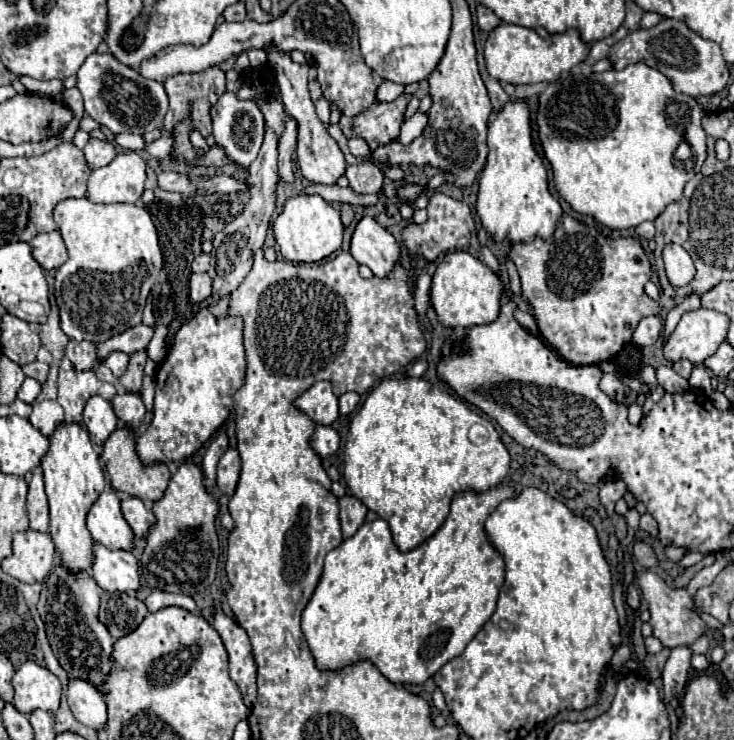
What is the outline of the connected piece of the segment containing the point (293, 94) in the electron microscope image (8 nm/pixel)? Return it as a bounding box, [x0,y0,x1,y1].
[266,46,348,184]

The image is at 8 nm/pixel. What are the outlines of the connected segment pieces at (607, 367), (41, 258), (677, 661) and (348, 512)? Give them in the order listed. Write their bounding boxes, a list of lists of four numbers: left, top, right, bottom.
[[600,362,624,402],[30,232,68,270],[662,646,692,702],[340,494,368,538]]

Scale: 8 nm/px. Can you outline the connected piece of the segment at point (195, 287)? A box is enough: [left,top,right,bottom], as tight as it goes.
[190,272,212,302]

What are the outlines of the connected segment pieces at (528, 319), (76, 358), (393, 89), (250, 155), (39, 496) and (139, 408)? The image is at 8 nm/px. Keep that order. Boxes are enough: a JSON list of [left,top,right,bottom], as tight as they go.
[[514,309,540,336],[66,340,100,372],[376,82,404,102],[212,92,264,168],[26,468,48,532],[112,392,146,428]]

